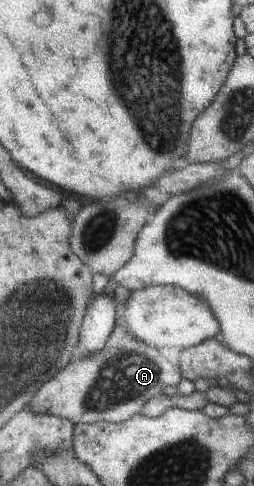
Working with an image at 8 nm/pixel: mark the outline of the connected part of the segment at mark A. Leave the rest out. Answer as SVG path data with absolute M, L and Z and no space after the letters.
M142 343L131 350L109 348L73 359L35 394L26 409L71 420L75 426L101 421L120 423L142 414L148 400L161 396L169 386L178 387L183 379L180 365L170 362L155 347Z

